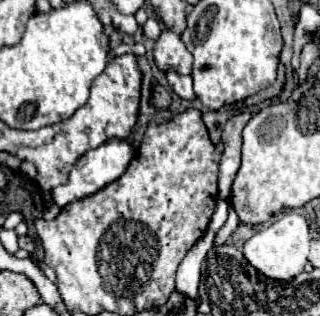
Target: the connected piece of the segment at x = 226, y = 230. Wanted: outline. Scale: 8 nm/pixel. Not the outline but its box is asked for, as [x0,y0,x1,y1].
[216,194,240,244]

